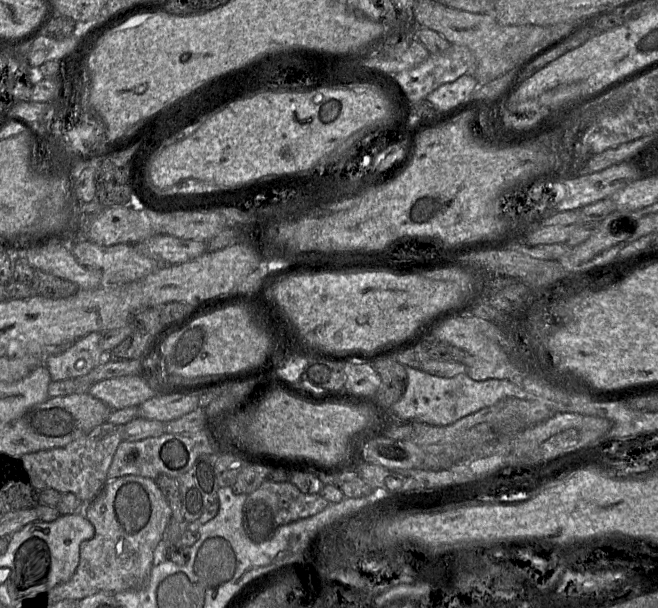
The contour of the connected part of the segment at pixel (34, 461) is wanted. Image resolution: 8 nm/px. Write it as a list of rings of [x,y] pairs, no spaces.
[[[105,422],[64,447],[21,456],[19,459],[30,484],[36,490],[53,489],[60,494],[74,494],[85,504],[91,502],[107,482],[108,469],[119,444],[123,441],[123,426]]]

